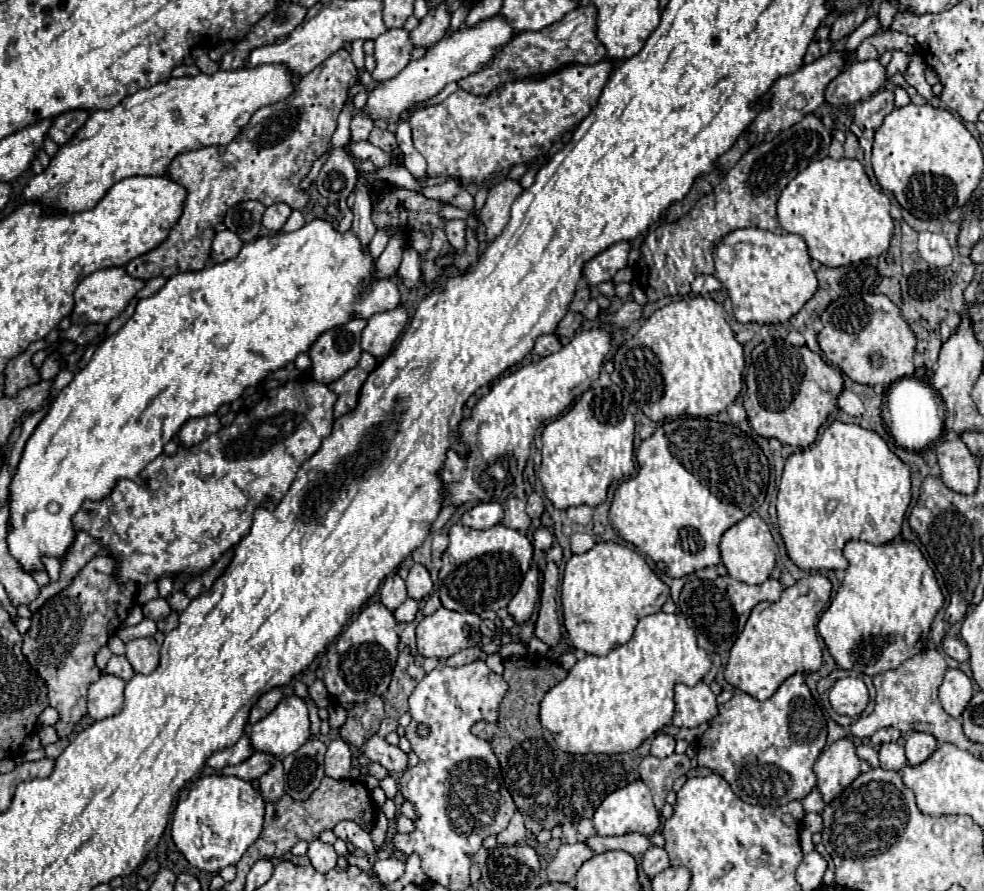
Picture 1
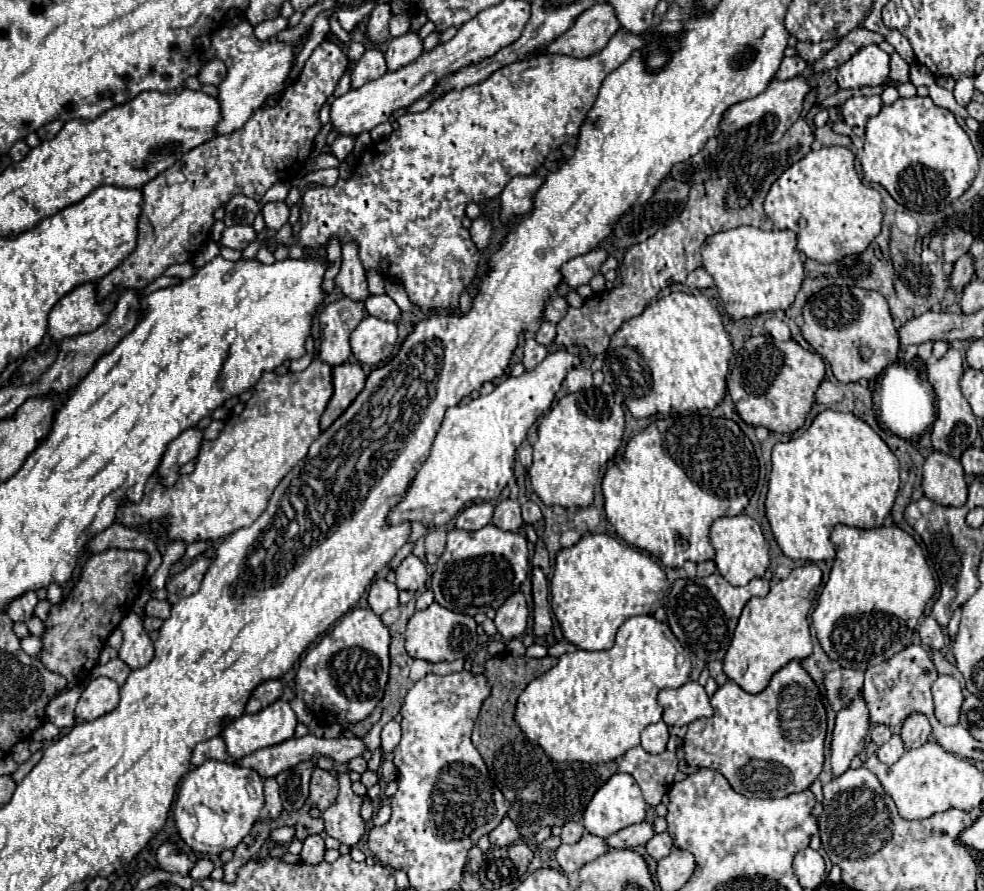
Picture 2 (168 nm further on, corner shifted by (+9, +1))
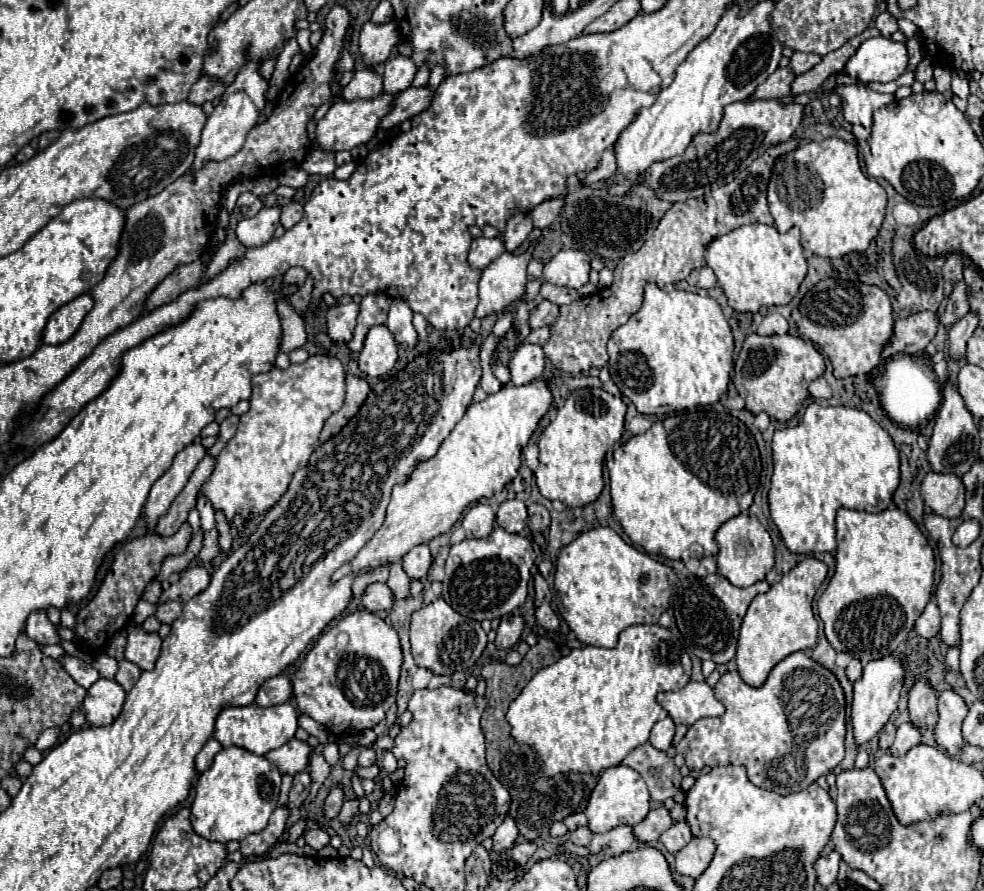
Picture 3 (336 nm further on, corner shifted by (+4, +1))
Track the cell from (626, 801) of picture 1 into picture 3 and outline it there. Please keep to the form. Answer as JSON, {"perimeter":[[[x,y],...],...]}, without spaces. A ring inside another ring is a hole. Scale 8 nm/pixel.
{"perimeter":[[[614,766],[600,774],[596,790],[592,790],[592,798],[586,806],[588,828],[592,832],[608,832],[618,826],[636,826],[640,824],[650,810],[650,794],[642,776],[628,766]]]}

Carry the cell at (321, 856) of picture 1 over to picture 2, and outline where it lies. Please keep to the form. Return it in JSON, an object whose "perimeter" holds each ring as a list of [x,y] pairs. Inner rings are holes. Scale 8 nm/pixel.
{"perimeter":[[[319,834],[307,836],[303,840],[303,850],[301,850],[301,860],[307,864],[319,864],[323,862],[323,854],[325,854],[325,842]]]}

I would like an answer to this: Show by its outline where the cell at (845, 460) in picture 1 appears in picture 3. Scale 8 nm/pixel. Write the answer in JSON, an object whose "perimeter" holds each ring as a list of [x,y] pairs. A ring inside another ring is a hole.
{"perimeter":[[[810,404],[804,418],[794,428],[784,428],[774,434],[774,474],[768,490],[770,516],[780,530],[780,536],[794,554],[816,554],[836,550],[834,518],[838,508],[882,512],[890,506],[892,494],[900,484],[900,454],[876,420],[866,412],[844,406]]]}

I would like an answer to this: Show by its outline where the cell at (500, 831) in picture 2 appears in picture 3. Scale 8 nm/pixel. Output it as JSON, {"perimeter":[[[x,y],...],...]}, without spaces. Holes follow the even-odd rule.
{"perimeter":[[[508,816],[500,826],[498,826],[498,830],[496,830],[496,834],[492,836],[492,840],[494,840],[494,852],[502,852],[502,850],[508,850],[508,848],[512,848],[514,846],[514,842],[516,842],[516,838],[518,838],[518,826],[516,826],[516,822]]]}

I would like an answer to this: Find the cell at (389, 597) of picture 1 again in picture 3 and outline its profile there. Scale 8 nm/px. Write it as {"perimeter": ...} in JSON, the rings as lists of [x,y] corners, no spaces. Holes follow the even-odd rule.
{"perimeter":[[[370,584],[362,596],[362,604],[370,612],[386,612],[394,604],[394,594],[386,584]]]}

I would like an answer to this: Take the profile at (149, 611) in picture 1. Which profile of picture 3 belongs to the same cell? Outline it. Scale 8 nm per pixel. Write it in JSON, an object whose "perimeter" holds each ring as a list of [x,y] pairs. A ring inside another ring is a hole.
{"perimeter":[[[162,602],[156,606],[156,618],[162,624],[172,624],[182,612],[182,604],[180,602]]]}

